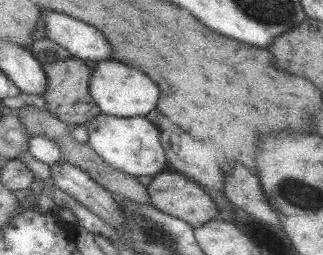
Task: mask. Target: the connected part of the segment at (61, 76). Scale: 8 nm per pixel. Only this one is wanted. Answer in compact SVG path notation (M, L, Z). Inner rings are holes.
M69 57L66 60L43 63L42 68L46 74L47 84L41 96L49 113L59 118L64 124L74 126L81 125L100 113L100 109L88 92L92 70L84 65L82 59Z

